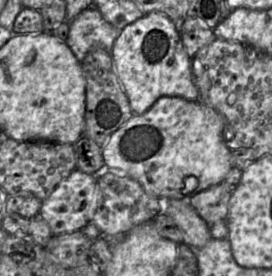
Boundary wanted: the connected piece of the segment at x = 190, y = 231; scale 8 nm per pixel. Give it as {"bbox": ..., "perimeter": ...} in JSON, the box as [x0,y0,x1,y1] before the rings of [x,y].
{"bbox":[157,198,210,249],"perimeter":[[[157,198],[162,213],[169,216],[180,228],[183,243],[193,249],[202,248],[210,240],[210,226],[197,214],[189,204],[190,198]]]}

